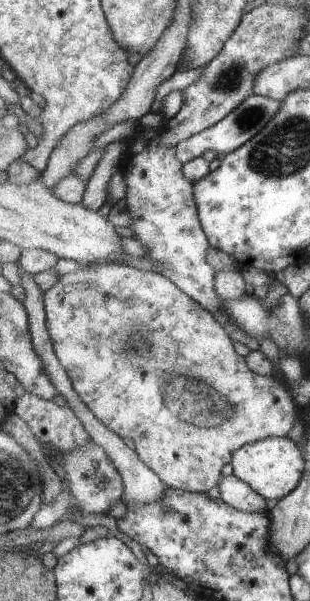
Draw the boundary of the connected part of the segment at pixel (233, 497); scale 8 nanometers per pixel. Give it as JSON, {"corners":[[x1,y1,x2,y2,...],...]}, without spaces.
{"corners":[[235,473,224,476,220,483,221,499,236,509,250,513,267,513,273,506,266,497,258,495,254,488]]}

